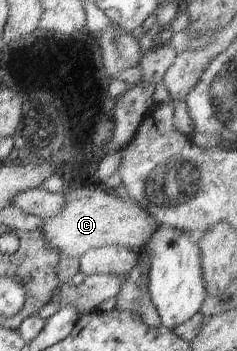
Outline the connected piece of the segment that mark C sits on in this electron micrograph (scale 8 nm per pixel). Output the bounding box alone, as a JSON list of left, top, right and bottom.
[40,187,158,258]

